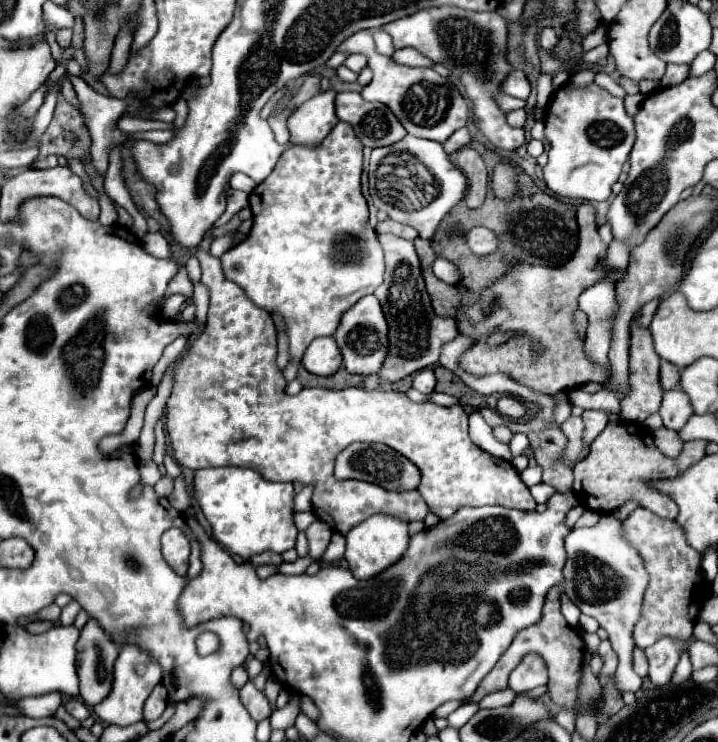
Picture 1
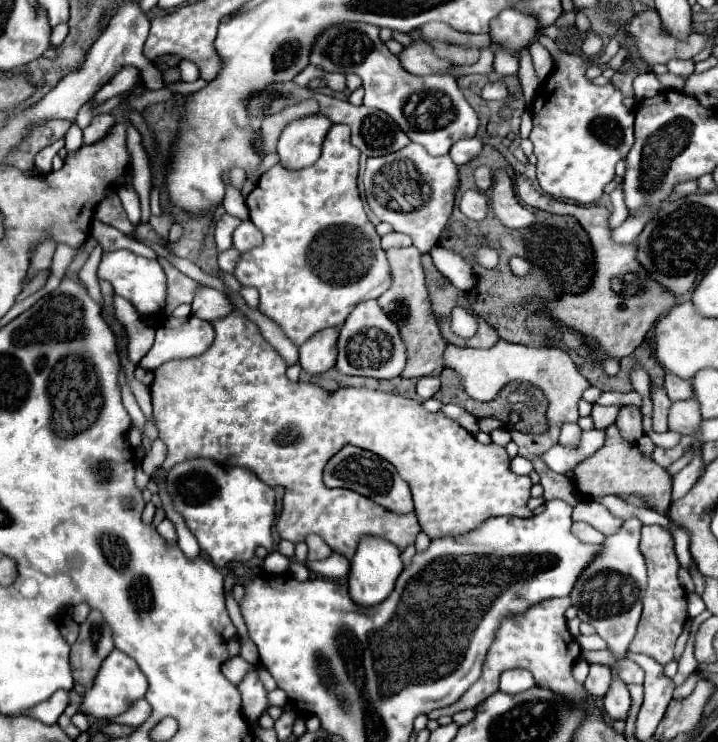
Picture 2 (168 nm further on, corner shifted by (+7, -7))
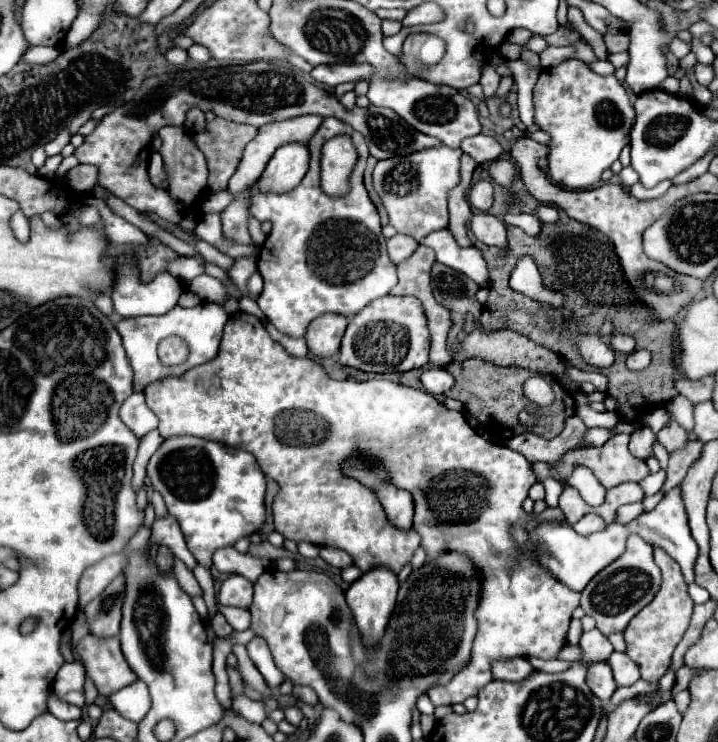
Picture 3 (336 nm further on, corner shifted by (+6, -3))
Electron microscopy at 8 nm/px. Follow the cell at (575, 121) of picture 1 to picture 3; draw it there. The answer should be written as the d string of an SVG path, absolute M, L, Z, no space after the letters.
M566 60L560 66L542 70L534 86L536 124L550 132L548 176L554 184L570 190L594 188L604 170L618 160L620 150L630 142L634 108L624 86L614 74L600 76L580 60Z

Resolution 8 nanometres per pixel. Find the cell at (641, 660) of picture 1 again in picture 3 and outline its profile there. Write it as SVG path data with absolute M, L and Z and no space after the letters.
M612 652L612 656L608 658L608 664L612 668L612 674L618 686L632 686L636 680L640 680L638 666L626 656L626 653Z

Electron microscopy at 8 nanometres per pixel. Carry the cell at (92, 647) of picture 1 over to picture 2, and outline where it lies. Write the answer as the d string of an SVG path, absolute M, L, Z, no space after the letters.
M91 610L87 620L81 624L79 644L71 646L71 670L75 678L75 692L85 696L93 686L93 680L101 668L101 662L111 654L113 640L111 630L97 610Z

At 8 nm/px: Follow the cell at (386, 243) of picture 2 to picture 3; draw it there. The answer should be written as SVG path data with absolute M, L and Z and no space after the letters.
M396 234L394 238L388 240L388 254L390 254L390 260L392 260L394 264L400 264L400 262L404 262L406 258L410 258L418 246L420 246L420 244L418 244L412 236Z

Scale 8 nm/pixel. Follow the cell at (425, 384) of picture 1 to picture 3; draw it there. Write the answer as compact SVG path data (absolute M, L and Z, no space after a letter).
M430 368L422 372L422 384L430 394L444 394L454 386L454 376L446 368Z

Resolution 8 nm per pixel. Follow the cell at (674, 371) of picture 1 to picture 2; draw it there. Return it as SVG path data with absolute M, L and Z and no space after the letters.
M671 372L665 374L665 392L671 400L687 400L691 398L691 388L689 388L689 380L683 380Z

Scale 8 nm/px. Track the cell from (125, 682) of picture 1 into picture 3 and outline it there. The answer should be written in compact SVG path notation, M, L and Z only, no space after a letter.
M88 634L80 640L78 654L84 658L86 674L94 680L98 692L104 696L110 696L110 692L116 692L118 688L138 680L124 660L120 640L116 636L98 638Z

